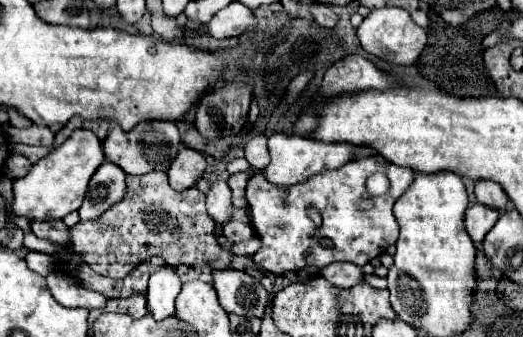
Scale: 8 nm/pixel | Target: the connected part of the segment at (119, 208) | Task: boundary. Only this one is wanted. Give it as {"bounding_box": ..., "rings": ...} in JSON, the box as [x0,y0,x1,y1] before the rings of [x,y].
{"bounding_box":[69,171,231,283],"rings":[[[149,171],[147,175],[127,175],[127,193],[125,199],[119,203],[113,203],[111,209],[107,209],[99,219],[95,221],[79,221],[75,227],[69,227],[71,231],[71,245],[73,251],[83,257],[83,261],[99,275],[121,279],[125,277],[133,267],[147,261],[151,255],[159,255],[165,259],[165,263],[177,267],[177,273],[181,275],[181,281],[205,281],[211,283],[211,271],[213,269],[227,269],[231,267],[231,253],[223,249],[215,237],[215,221],[205,211],[205,195],[189,187],[185,191],[175,191],[167,183],[167,173],[163,171]]]}

